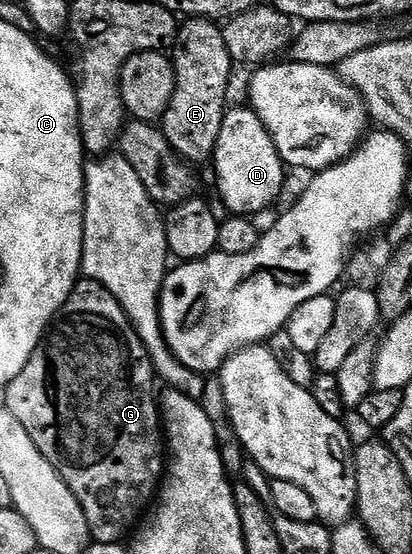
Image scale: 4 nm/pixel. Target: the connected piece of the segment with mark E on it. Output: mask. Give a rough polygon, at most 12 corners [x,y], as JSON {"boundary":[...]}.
{"boundary":[[209,17],[178,26],[165,140],[214,158],[235,64]]}

